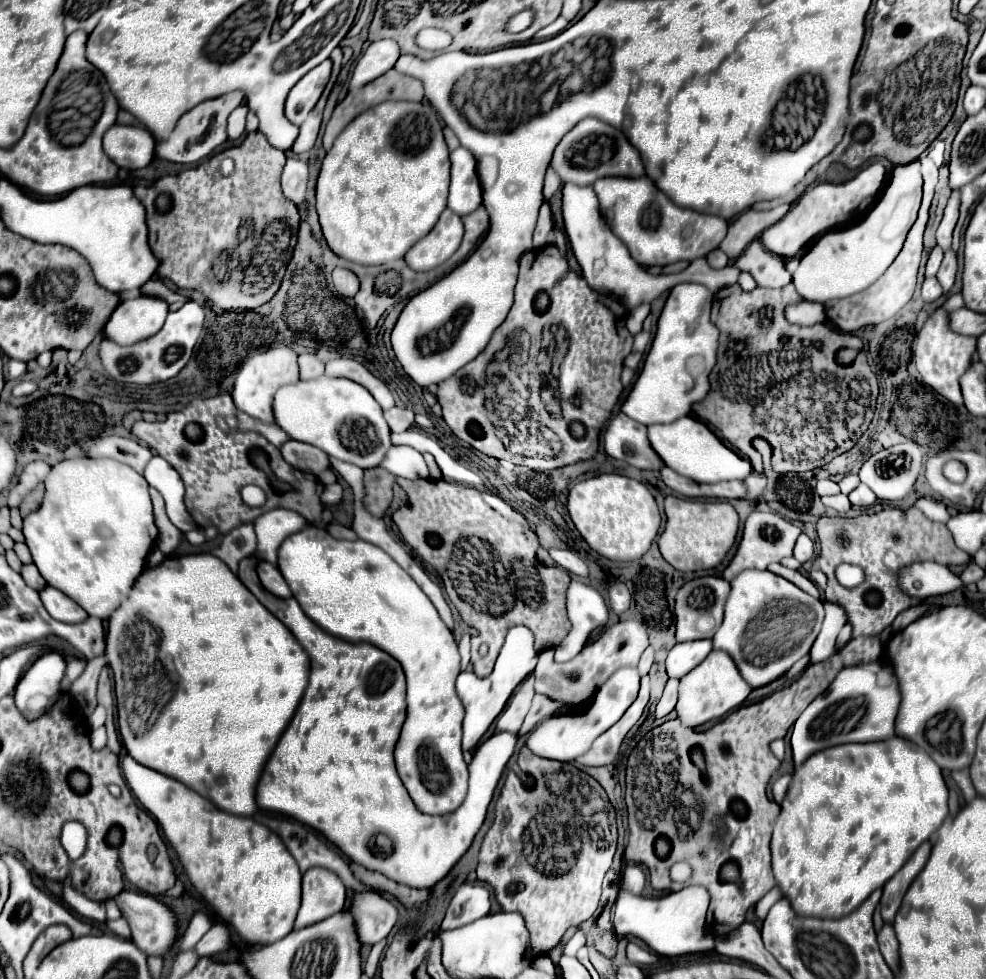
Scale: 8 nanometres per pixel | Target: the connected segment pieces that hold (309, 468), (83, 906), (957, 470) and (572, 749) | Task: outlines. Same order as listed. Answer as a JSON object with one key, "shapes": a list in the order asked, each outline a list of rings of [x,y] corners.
{"shapes":[[[[290,439],[290,441],[282,443],[280,453],[282,453],[282,459],[298,471],[318,475],[320,471],[330,467],[328,465],[328,455],[324,451],[320,451],[318,447],[312,447],[308,443],[300,443],[300,441]]],[[[70,881],[64,883],[64,901],[74,909],[78,911],[80,915],[92,919],[92,921],[98,921],[98,923],[104,923],[106,921],[106,911],[104,911],[104,903],[96,903],[96,901],[90,901],[88,897],[84,897],[82,893],[78,893],[76,889],[72,889]]],[[[948,461],[944,465],[944,475],[946,475],[946,479],[950,479],[954,483],[962,483],[966,479],[966,467],[960,465],[958,461]]],[[[622,667],[618,669],[592,697],[592,705],[578,715],[552,715],[548,719],[544,719],[538,727],[534,727],[528,735],[526,735],[526,747],[544,759],[556,759],[556,761],[574,761],[574,757],[584,755],[590,745],[594,743],[594,739],[598,735],[602,735],[606,729],[610,729],[622,715],[624,711],[634,703],[636,695],[638,695],[638,687],[640,687],[640,675],[638,669],[634,667]]]]}

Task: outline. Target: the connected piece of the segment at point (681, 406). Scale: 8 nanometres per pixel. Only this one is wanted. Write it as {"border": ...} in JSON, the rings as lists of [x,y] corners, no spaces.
{"border":[[[680,283],[670,289],[670,295],[660,313],[652,347],[644,367],[622,403],[622,413],[642,425],[670,423],[692,412],[692,405],[708,394],[708,373],[716,363],[718,329],[710,323],[712,293],[698,283]]]}

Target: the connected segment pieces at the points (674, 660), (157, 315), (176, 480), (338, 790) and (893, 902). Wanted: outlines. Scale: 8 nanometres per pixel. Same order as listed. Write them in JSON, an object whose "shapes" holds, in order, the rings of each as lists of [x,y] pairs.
{"shapes":[[[[710,639],[676,643],[666,657],[668,677],[676,677],[676,679],[684,677],[688,671],[692,671],[696,665],[700,665],[710,651],[712,651]]],[[[140,295],[136,299],[122,301],[110,315],[104,333],[120,345],[132,345],[146,337],[156,335],[168,315],[168,303],[160,297]]],[[[154,455],[150,463],[146,465],[144,479],[148,481],[150,487],[154,487],[166,501],[166,515],[168,519],[180,529],[180,531],[190,531],[196,529],[196,523],[188,515],[184,507],[184,485],[176,469],[164,461],[162,457]]],[[[240,565],[238,577],[254,593],[254,597],[292,631],[292,635],[300,641],[310,657],[310,681],[306,693],[258,781],[258,809],[280,813],[314,827],[316,831],[324,833],[326,839],[332,841],[342,853],[346,853],[354,863],[360,863],[370,871],[378,871],[400,885],[408,885],[412,889],[434,887],[448,875],[448,871],[472,845],[472,839],[486,817],[486,809],[496,783],[514,753],[518,735],[496,733],[476,747],[472,761],[468,763],[468,793],[464,803],[456,811],[446,815],[426,815],[416,811],[416,805],[412,803],[406,787],[396,773],[392,757],[394,745],[406,719],[406,681],[402,667],[398,669],[398,661],[370,643],[346,643],[338,637],[328,635],[304,615],[294,597],[280,599],[272,593],[266,593],[256,577],[254,565]]],[[[924,841],[914,851],[914,855],[902,865],[902,869],[890,881],[884,883],[882,897],[880,897],[880,915],[882,915],[884,923],[892,923],[894,921],[894,915],[896,915],[896,911],[900,907],[902,897],[904,897],[906,889],[910,887],[910,883],[914,881],[914,877],[924,867],[924,863],[928,859],[928,853],[930,853],[930,841]]]]}

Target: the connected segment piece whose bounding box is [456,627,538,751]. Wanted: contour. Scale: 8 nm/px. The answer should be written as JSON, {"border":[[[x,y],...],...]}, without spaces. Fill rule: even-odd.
{"border":[[[512,627],[506,635],[502,649],[500,649],[494,671],[488,677],[478,679],[473,671],[463,671],[458,675],[456,693],[458,693],[458,697],[466,709],[464,737],[462,737],[462,749],[464,751],[472,751],[480,743],[482,735],[488,731],[488,727],[498,717],[498,713],[504,709],[504,705],[506,705],[508,697],[512,695],[512,691],[516,689],[516,685],[534,671],[536,657],[538,657],[538,651],[534,649],[532,631],[526,627]]]}

